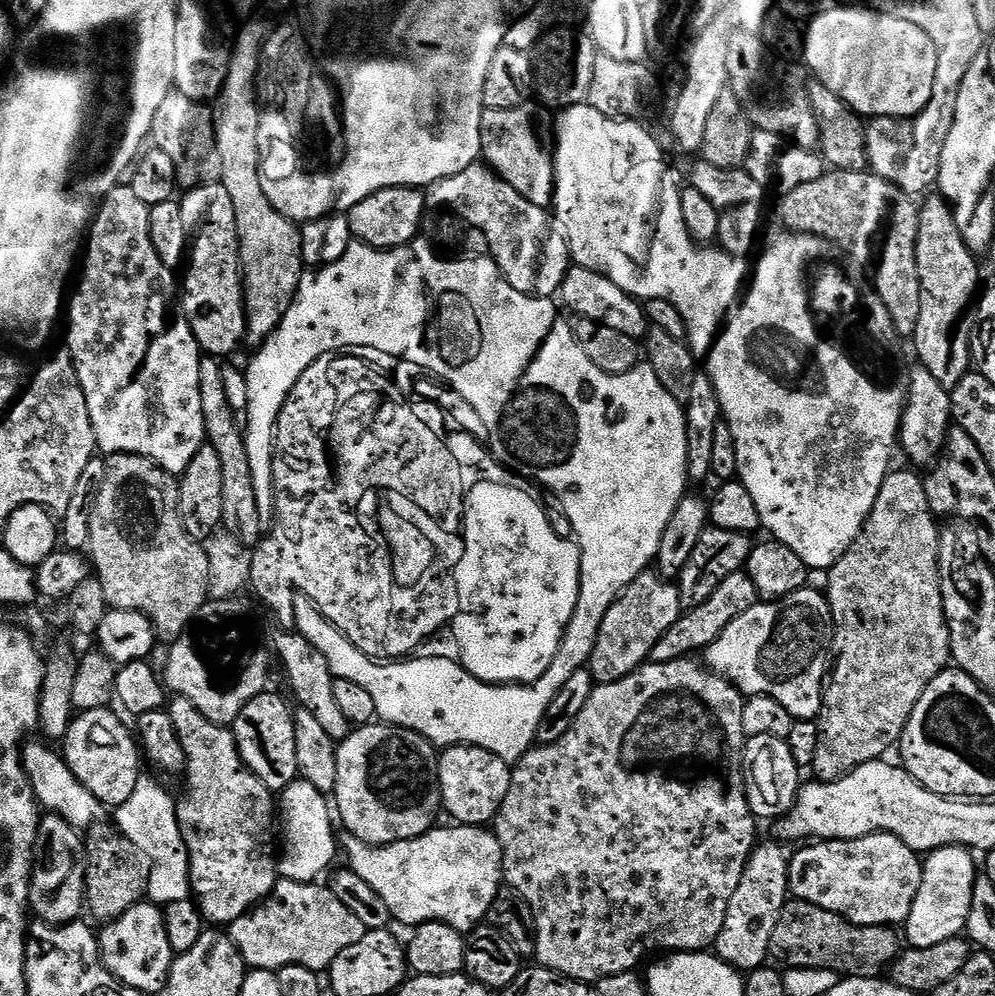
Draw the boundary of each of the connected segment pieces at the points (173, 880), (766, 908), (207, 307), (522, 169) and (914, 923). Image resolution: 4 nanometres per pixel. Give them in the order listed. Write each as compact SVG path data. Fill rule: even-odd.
M142 774L126 802L115 809L115 825L131 842L137 853L145 858L145 889L149 901L161 906L191 897L189 882L189 852L182 838L176 814L177 801L148 774Z
M760 842L753 848L746 870L742 874L742 882L738 882L738 890L734 890L734 898L730 898L730 906L722 922L722 930L714 945L715 955L744 974L751 972L753 968L765 967L770 956L768 947L770 938L774 934L774 926L790 896L789 853L787 851L784 853L779 843L771 843Z
M205 182L197 188L189 188L179 201L182 222L186 222L189 234L186 267L182 276L182 311L188 319L192 333L200 344L201 353L225 358L246 340L246 314L244 313L244 273L240 266L240 235L234 218L234 202L226 194L226 186L219 182Z
M539 102L523 104L514 110L485 108L480 123L483 163L506 181L526 202L552 208L552 193L556 191L556 154L554 151L554 116Z
M964 845L937 848L925 857L922 883L904 923L904 938L909 947L926 949L938 946L941 942L957 939L967 929L978 875L978 864L973 857L971 849Z

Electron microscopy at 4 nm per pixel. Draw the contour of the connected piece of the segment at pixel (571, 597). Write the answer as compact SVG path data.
M499 482L476 488L471 492L470 507L468 509L467 533L465 544L467 556L460 566L460 571L454 579L457 582L458 602L464 604L460 611L460 624L456 624L456 632L460 635L459 648L464 648L464 669L483 684L499 684L501 686L530 686L546 670L550 670L550 662L554 662L554 654L558 654L558 646L564 637L566 626L574 614L574 606L578 606L578 590L580 589L580 545L571 539L558 535L553 521L549 520L544 511L539 509L536 500L527 497L522 492L503 488Z

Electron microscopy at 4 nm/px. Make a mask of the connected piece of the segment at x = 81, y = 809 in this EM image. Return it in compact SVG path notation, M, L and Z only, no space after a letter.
M44 742L39 743L25 743L20 754L20 761L24 763L24 773L28 775L28 781L41 809L66 818L66 822L70 822L70 826L81 830L95 828L96 825L105 823L106 805L98 798L94 798L94 794L90 794L90 790L86 790L86 786L82 786L82 782L78 782L78 778L74 778L63 755L57 749L56 752L52 749L55 747Z

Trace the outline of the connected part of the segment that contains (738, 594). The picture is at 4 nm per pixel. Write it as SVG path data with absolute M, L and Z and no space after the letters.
M747 571L730 574L730 578L724 579L718 590L714 590L714 594L702 602L702 606L687 609L678 618L678 622L674 622L674 626L670 626L670 630L658 638L650 657L651 663L665 664L703 653L722 634L722 630L726 630L726 626L738 618L738 614L746 614L746 610L750 610L757 602L756 587Z

